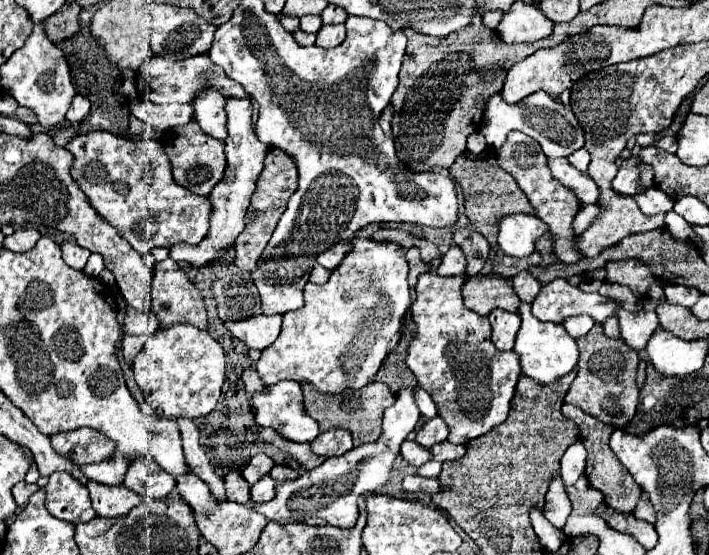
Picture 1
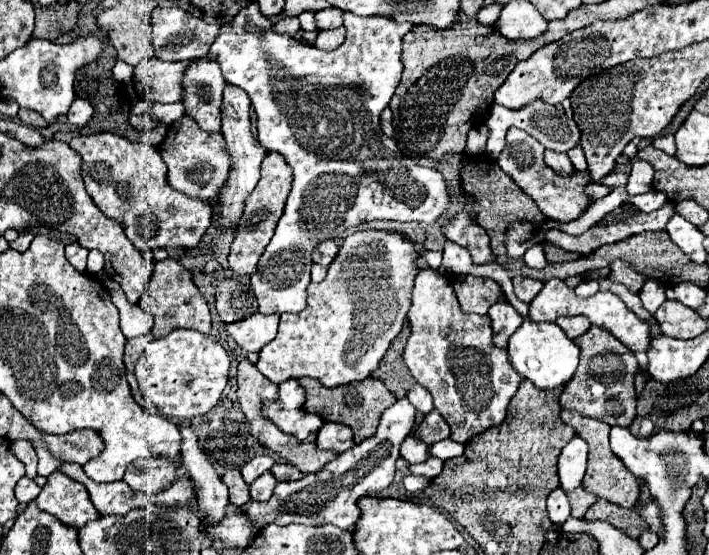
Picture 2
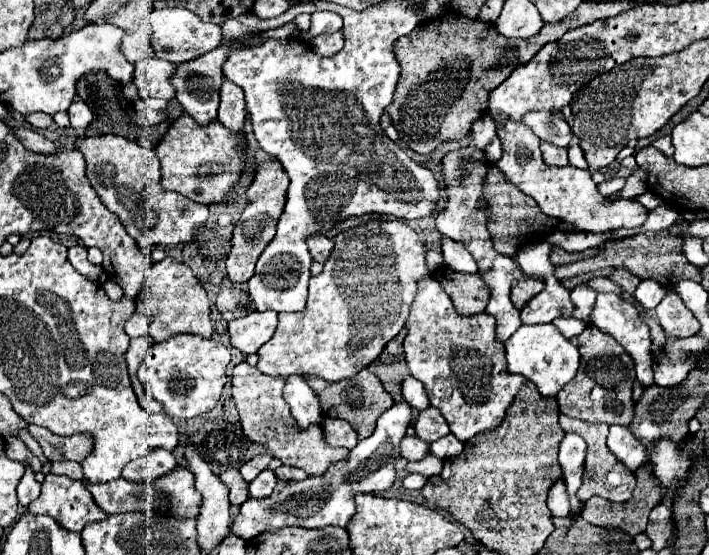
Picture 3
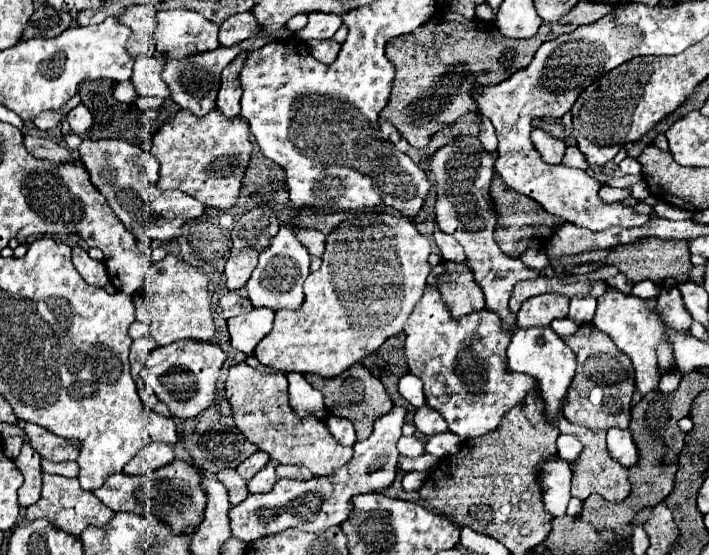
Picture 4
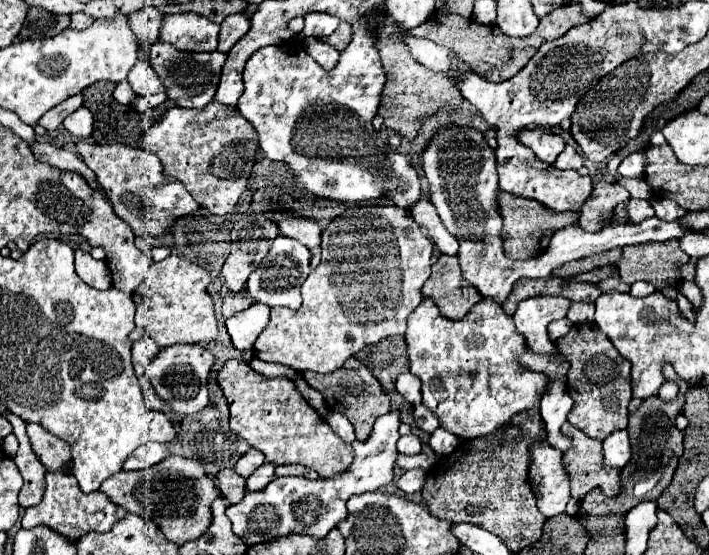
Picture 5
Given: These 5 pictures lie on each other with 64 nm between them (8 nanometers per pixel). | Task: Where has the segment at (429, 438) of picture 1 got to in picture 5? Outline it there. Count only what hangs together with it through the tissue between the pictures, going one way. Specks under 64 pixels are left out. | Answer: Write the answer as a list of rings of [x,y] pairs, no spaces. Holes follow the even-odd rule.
[[[418,404],[418,406],[414,408],[414,420],[416,420],[418,428],[422,428],[422,430],[428,432],[428,434],[432,434],[432,432],[440,426],[438,418],[436,418],[424,404]]]

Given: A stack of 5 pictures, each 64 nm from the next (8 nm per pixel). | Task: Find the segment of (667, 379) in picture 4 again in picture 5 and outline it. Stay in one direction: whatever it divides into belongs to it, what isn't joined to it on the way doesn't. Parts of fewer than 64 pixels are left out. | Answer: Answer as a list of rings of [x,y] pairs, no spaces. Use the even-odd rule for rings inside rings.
[[[664,382],[658,392],[658,398],[662,402],[672,402],[672,398],[676,398],[676,394],[678,394],[678,386],[674,382]]]

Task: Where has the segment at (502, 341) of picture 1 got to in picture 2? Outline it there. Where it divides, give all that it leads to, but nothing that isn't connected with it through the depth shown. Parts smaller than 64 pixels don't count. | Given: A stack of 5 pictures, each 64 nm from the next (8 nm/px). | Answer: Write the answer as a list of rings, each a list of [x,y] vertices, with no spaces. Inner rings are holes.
[[[500,298],[500,302],[494,302],[490,306],[488,316],[492,318],[492,328],[494,328],[494,344],[498,348],[506,348],[508,338],[512,336],[512,330],[524,322],[524,318],[512,308],[512,304],[506,298]]]

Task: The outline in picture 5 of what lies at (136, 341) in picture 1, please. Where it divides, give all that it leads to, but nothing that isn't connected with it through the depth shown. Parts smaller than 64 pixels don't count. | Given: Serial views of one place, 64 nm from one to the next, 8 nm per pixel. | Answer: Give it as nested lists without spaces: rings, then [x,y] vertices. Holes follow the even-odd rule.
[[[142,338],[138,342],[134,342],[132,346],[132,364],[136,370],[136,376],[142,380],[148,372],[148,366],[152,362],[152,358],[156,358],[156,354],[160,352],[160,348],[156,346],[156,342],[152,338]]]

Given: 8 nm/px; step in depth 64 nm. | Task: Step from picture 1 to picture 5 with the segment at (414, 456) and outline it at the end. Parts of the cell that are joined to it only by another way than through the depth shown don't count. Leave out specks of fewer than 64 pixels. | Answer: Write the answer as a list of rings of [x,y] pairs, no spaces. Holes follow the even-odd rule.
[[[414,434],[400,436],[400,438],[398,438],[398,452],[400,452],[400,454],[408,454],[408,456],[422,452],[422,442],[420,442],[420,438],[414,436]]]

